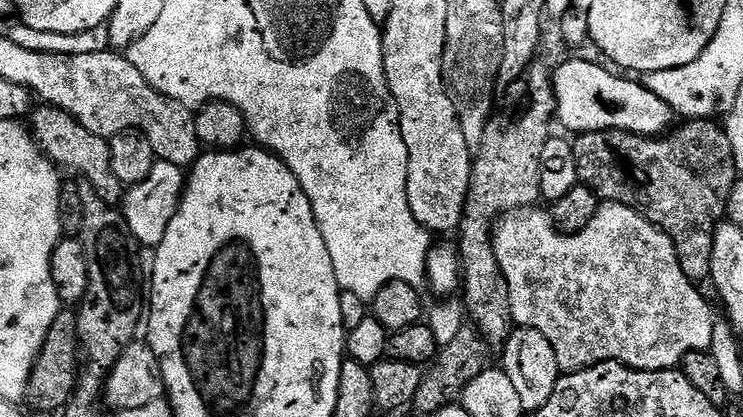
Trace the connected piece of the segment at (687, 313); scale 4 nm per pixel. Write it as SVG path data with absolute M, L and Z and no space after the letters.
M611 202L601 203L598 214L594 214L590 226L586 230L575 232L573 236L565 236L556 229L556 223L547 211L521 210L509 212L508 215L500 217L492 234L492 245L494 254L498 258L498 266L506 278L506 286L510 290L510 310L512 311L513 325L530 330L538 330L550 346L554 346L554 358L558 358L558 366L561 373L580 372L602 362L618 362L628 368L637 368L643 372L666 372L675 369L682 358L691 352L707 352L712 346L712 325L714 313L710 305L704 301L704 296L699 292L697 285L682 274L682 266L678 262L678 254L674 250L674 242L661 228L652 224L636 209L625 204L614 204Z

